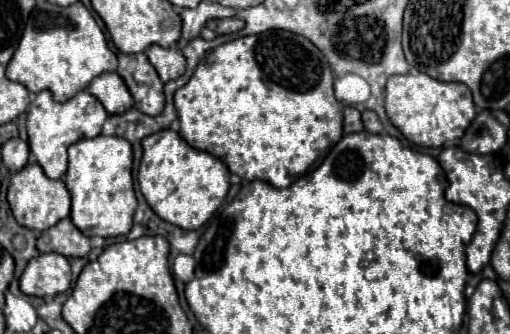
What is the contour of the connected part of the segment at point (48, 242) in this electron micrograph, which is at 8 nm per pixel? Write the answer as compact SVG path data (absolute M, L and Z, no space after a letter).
M65 218L51 226L49 230L41 232L37 238L39 252L57 252L65 258L83 258L91 250L91 242L83 236L71 218Z

